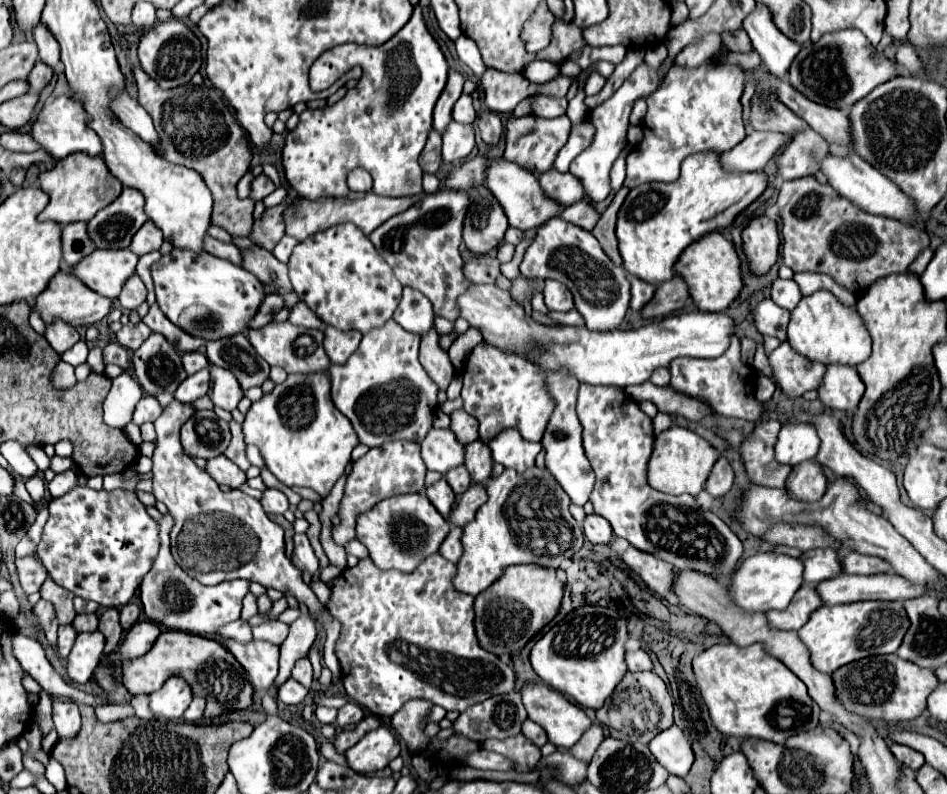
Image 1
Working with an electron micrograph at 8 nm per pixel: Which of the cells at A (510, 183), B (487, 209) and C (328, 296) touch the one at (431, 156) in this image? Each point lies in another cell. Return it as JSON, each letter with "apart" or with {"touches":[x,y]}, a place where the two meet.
{"A":"apart","B":"apart","C":"apart"}

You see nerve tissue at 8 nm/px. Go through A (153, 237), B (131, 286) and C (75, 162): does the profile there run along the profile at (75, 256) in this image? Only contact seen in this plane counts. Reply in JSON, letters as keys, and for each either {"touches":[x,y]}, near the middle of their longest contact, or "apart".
{"A":"apart","B":"apart","C":{"touches":[74,221]}}

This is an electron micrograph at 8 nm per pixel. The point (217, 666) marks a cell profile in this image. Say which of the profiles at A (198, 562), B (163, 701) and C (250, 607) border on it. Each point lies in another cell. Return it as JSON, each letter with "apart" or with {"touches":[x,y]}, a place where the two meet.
{"A":"apart","B":{"touches":[181,679]},"C":"apart"}

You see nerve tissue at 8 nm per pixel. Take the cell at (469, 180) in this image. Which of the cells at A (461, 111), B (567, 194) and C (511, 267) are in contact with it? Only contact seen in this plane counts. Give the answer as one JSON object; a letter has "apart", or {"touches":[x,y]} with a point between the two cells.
{"A":"apart","B":"apart","C":"apart"}

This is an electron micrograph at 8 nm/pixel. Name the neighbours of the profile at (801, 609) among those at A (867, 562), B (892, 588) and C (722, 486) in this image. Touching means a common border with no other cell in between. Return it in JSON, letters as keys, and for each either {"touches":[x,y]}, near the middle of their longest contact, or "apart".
{"A":"apart","B":{"touches":[818,595]},"C":"apart"}

